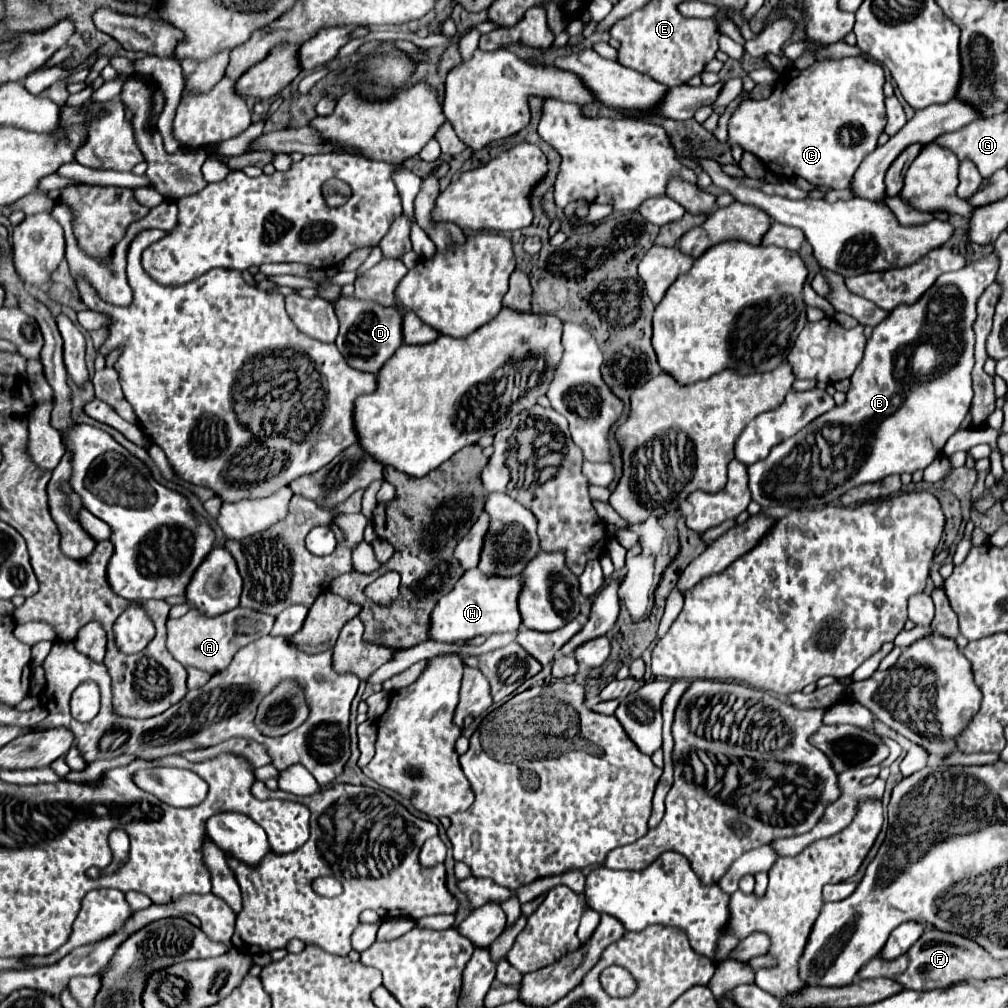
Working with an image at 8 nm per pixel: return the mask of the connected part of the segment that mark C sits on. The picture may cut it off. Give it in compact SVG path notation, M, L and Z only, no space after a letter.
M863 56L843 58L843 60L819 60L805 70L789 70L779 76L775 88L769 98L785 98L785 100L745 100L729 120L729 136L725 142L703 140L703 150L709 150L711 156L719 156L731 150L735 144L743 148L743 152L751 152L757 156L771 174L779 178L795 178L801 176L807 182L815 182L823 188L845 190L863 162L867 154L877 148L877 138L885 128L885 96L883 96L885 74L883 66L871 62Z

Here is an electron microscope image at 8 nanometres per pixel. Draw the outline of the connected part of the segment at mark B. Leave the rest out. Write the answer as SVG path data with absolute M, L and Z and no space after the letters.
M991 252L989 256L967 264L965 268L957 270L957 272L947 272L941 274L937 278L937 284L933 284L915 304L907 306L907 304L899 304L895 310L891 310L891 316L885 318L879 326L873 328L873 336L871 340L867 340L867 348L865 348L865 356L859 362L857 370L851 376L851 386L847 392L847 400L841 406L835 406L833 410L829 410L827 414L823 414L823 418L817 418L815 422L811 422L811 426L805 426L799 434L795 434L795 438L789 438L787 442L781 442L779 446L775 446L775 450L771 450L771 454L763 460L763 462L755 462L751 466L747 466L747 474L749 474L749 490L751 490L751 498L761 506L785 506L785 508L821 508L825 504L835 502L841 494L845 494L847 490L861 486L861 484L871 484L871 482L879 482L885 476L891 474L913 474L915 470L925 470L935 458L937 454L943 454L943 446L947 444L947 440L961 428L963 418L969 412L971 406L971 398L973 398L973 388L971 388L971 370L973 370L973 342L975 342L975 334L973 334L973 322L977 318L975 312L975 304L979 300L979 296L983 294L983 290L993 284L995 276L999 270L999 258L995 252Z

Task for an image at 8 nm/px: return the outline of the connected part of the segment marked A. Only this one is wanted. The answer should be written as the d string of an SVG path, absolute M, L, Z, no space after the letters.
M241 606L219 616L205 616L199 610L191 608L183 618L167 620L167 648L183 666L195 666L207 670L209 674L217 674L231 664L237 650L251 644L259 636L267 636L273 628L273 622L275 616Z

